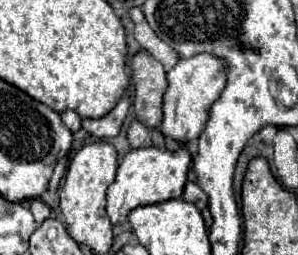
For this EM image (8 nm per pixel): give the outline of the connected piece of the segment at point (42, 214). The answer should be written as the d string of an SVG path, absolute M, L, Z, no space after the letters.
M33 199L31 201L31 213L33 213L33 217L35 217L37 223L43 223L51 215L51 209L41 199Z

